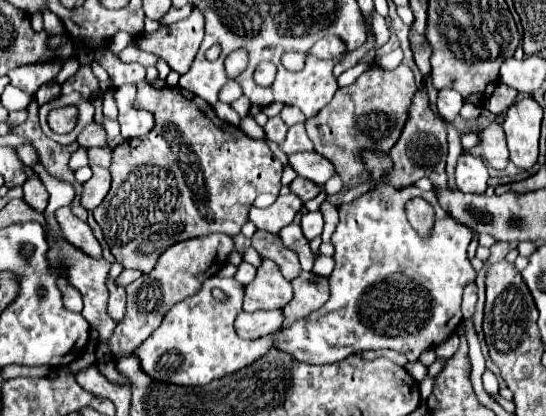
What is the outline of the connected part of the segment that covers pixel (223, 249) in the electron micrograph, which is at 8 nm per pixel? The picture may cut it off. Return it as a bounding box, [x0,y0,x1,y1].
[107,234,233,354]

